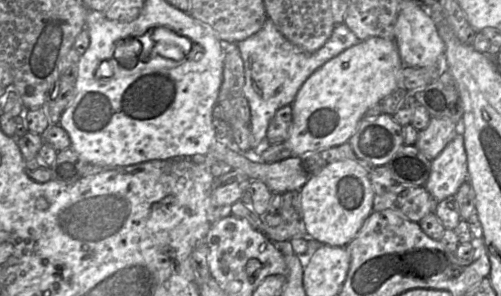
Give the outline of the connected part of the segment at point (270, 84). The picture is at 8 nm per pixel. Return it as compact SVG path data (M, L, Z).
M268 18L257 33L237 43L244 64L243 95L250 106L249 128L253 150L260 150L265 145L267 129L276 111L293 103L308 77L328 60L360 41L343 22L336 25L330 38L320 49L307 52L290 42Z

